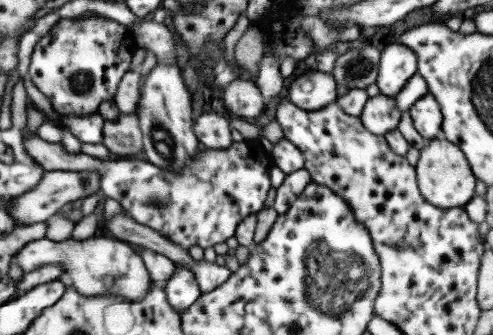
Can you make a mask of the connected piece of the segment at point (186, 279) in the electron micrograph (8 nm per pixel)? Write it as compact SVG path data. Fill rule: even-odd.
M177 264L174 276L165 284L168 298L176 311L191 310L203 295L196 272L186 265Z

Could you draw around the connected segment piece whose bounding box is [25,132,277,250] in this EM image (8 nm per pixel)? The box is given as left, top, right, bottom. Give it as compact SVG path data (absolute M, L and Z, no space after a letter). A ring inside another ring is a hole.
M36 132L25 135L25 143L40 166L50 171L98 171L102 176L102 190L107 197L118 201L127 215L136 219L140 224L151 226L154 230L178 243L184 249L191 250L193 247L212 248L216 244L226 243L230 238L236 237L240 224L248 216L258 215L266 207L272 186L272 170L277 167L277 159L272 152L266 151L258 142L249 143L246 140L235 142L226 150L203 148L198 160L192 161L191 165L184 170L184 174L178 171L164 170L149 160L139 159L100 159L88 154L72 154L59 143L44 141Z

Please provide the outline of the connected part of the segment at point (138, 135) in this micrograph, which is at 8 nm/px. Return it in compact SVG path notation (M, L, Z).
M120 114L116 119L107 120L105 126L106 141L103 144L116 155L135 155L145 150L145 136L138 114Z

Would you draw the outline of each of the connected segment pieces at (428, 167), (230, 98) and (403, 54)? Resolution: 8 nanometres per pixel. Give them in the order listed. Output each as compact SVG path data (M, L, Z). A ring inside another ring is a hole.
M431 139L429 144L420 150L415 174L420 193L432 206L440 209L464 207L474 197L477 180L474 172L460 147L448 140Z
M238 78L228 84L224 98L232 114L246 119L260 116L267 103L258 84Z
M392 43L381 50L378 74L375 80L379 94L395 97L417 73L416 53L402 43Z

